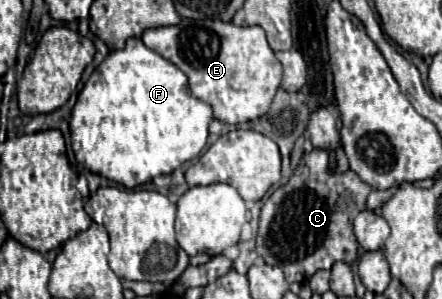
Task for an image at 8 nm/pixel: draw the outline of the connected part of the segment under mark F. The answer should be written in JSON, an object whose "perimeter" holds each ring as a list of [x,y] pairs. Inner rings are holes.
{"perimeter":[[[128,39],[124,49],[112,51],[90,75],[78,95],[70,117],[70,141],[76,161],[88,171],[116,181],[128,189],[144,185],[158,175],[170,175],[182,163],[200,155],[208,139],[212,107],[188,91],[186,75],[168,59],[148,49],[142,39]]]}

